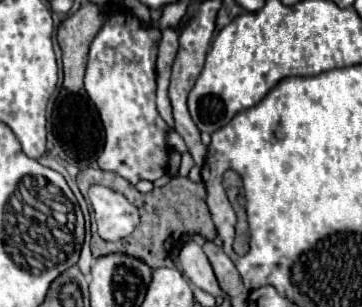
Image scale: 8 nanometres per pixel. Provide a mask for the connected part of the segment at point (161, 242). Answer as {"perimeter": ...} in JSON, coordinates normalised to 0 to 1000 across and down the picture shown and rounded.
{"perimeter":[[[489,573],[461,606],[423,612],[412,632],[390,632],[373,619],[373,606],[340,593],[334,625],[351,638],[351,651],[362,651],[362,664],[373,664],[384,678],[390,723],[373,743],[373,756],[362,769],[340,775],[334,788],[290,788],[273,769],[257,769],[251,821],[262,840],[296,834],[307,821],[340,821],[351,834],[384,834],[384,847],[395,847],[401,860],[412,860],[428,879],[445,866],[478,866],[467,827],[489,801],[489,788],[506,762],[550,756],[572,782],[588,782],[599,769],[577,684],[572,684],[572,664],[566,664],[566,606],[555,593],[528,593],[522,580]]]}

